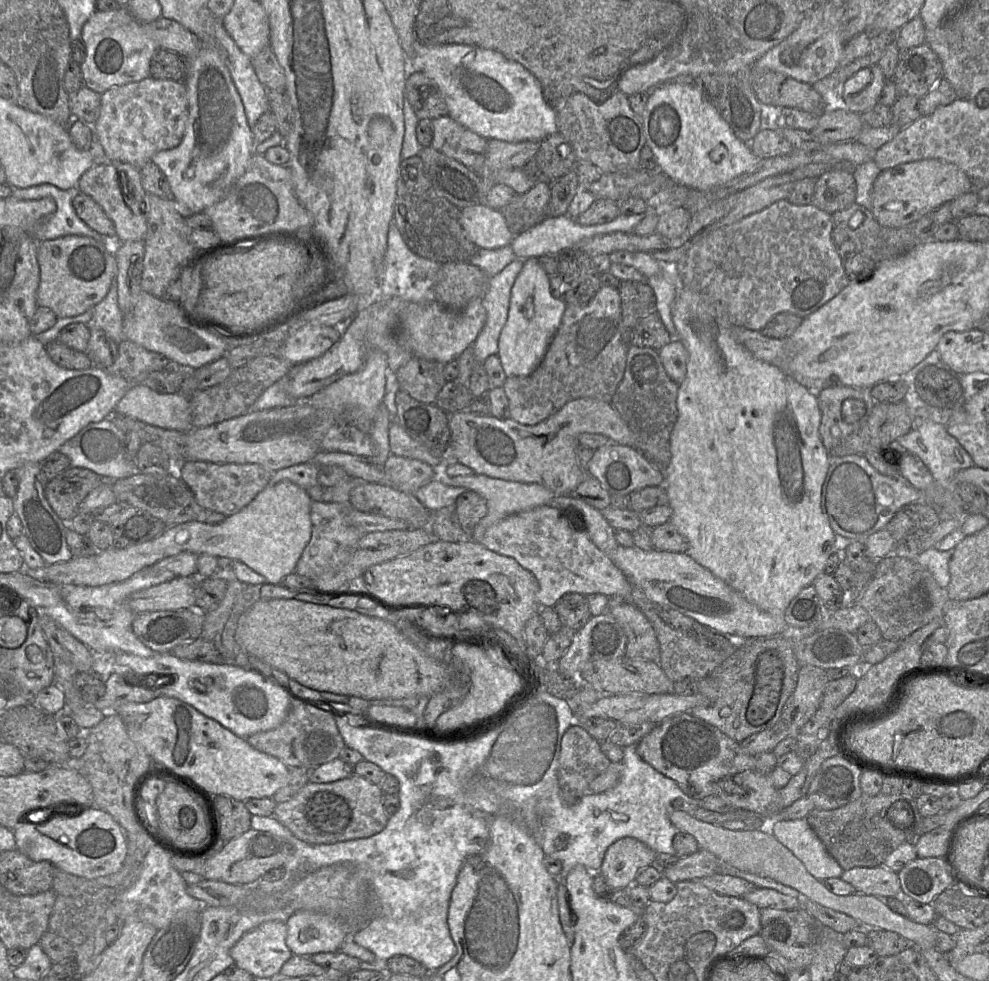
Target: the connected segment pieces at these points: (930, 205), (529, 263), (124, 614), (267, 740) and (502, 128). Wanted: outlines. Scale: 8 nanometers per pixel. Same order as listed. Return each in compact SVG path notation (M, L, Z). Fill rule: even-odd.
M940 159L907 162L881 171L873 183L872 213L885 227L911 224L946 202L971 191L971 179L953 163Z
M538 257L525 259L511 290L508 318L498 343L497 354L507 377L527 376L537 368L561 324L566 307L563 299L551 294L549 275L540 265Z
M146 567L123 581L102 586L61 585L60 603L47 609L37 610L47 614L92 652L115 651L147 658L156 653L134 634L132 622L137 613L129 607L128 598L136 591L156 586L174 577L176 576L170 571L149 571L149 567Z
M292 699L287 717L281 725L272 730L255 733L247 741L255 749L277 758L288 768L315 768L339 758L345 747L336 726L338 717L342 717L341 711L332 706L302 703Z
M463 44L418 45L417 65L411 70L422 72L434 81L451 118L486 139L541 141L558 131L556 110L545 100L539 81L520 63L507 59L500 52Z

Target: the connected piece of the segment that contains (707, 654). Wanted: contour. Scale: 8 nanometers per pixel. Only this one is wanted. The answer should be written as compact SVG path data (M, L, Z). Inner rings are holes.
M633 586L630 602L638 607L651 623L660 645L660 658L658 663L667 677L674 683L685 678L705 678L723 662L723 655L719 654L717 650L666 624L658 615L657 606L648 599L640 587Z

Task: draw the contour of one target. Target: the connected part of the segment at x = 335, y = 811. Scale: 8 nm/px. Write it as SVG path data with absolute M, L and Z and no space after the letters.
M353 774L330 783L308 782L292 798L277 804L273 816L294 836L310 844L331 844L368 838L383 830L389 818L382 805L382 795L378 785Z

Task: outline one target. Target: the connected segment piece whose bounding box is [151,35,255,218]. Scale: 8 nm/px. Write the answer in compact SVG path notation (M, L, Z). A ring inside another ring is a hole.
M215 36L199 41L197 53L185 59L183 83L187 91L188 119L183 138L177 147L160 151L151 158L165 175L183 218L201 213L224 198L231 185L245 173L255 149L241 97Z

